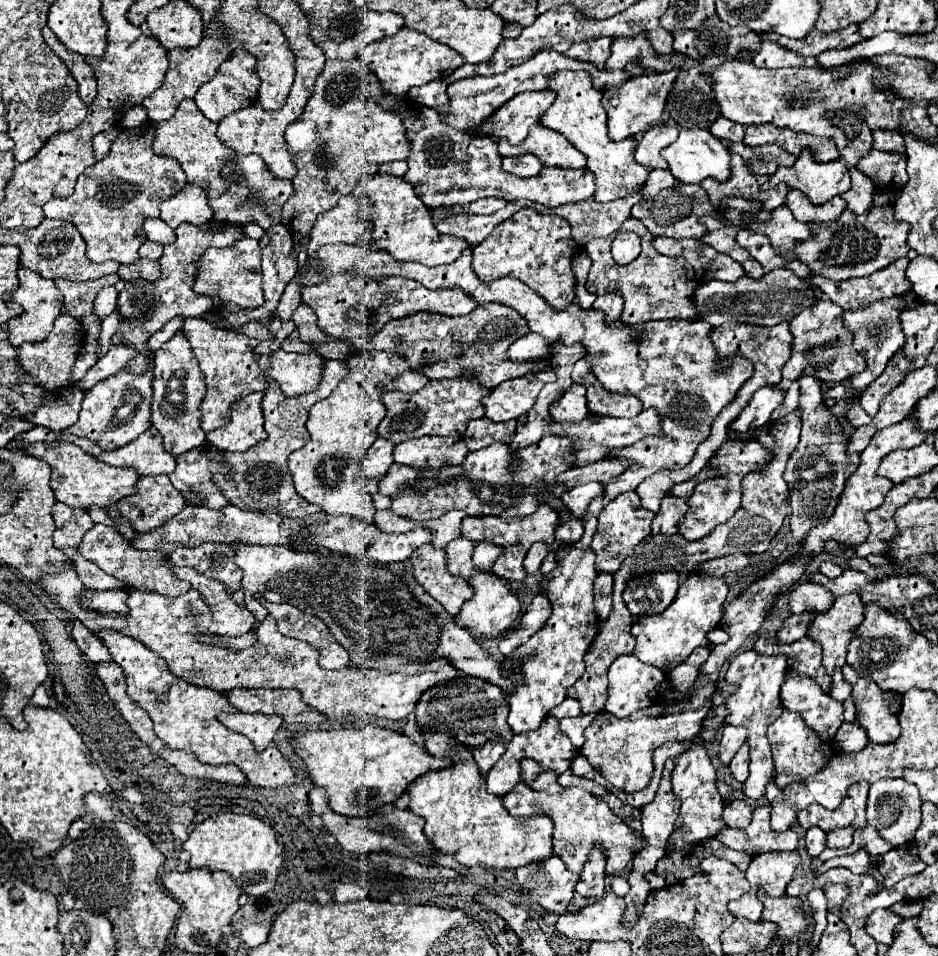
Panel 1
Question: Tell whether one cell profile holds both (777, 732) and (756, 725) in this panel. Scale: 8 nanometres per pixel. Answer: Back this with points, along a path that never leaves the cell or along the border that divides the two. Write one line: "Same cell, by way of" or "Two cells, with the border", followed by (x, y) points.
Two cells, with the border (768, 727), (766, 735), (771, 745), (776, 770), (775, 777)

